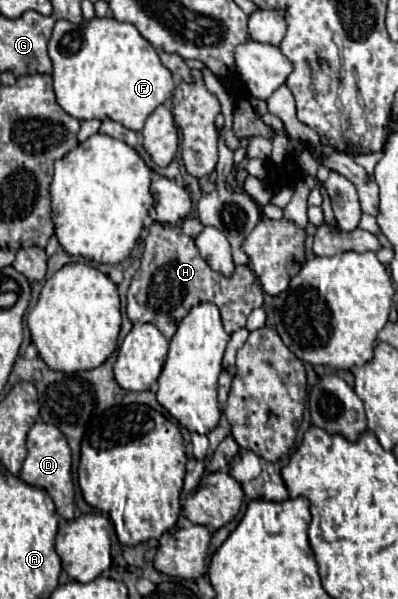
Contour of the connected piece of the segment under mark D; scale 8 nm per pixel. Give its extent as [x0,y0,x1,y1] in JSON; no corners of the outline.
[19,422,75,520]

